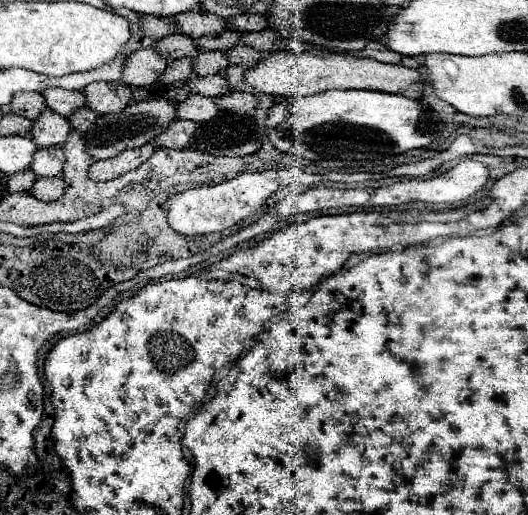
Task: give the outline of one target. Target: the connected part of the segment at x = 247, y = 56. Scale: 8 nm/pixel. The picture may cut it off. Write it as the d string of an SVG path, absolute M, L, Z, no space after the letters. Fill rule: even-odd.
M237 44L235 48L227 50L225 54L227 54L227 58L229 58L231 64L243 66L243 68L253 68L253 66L263 58L261 52L249 48L249 46L245 46L245 44Z

